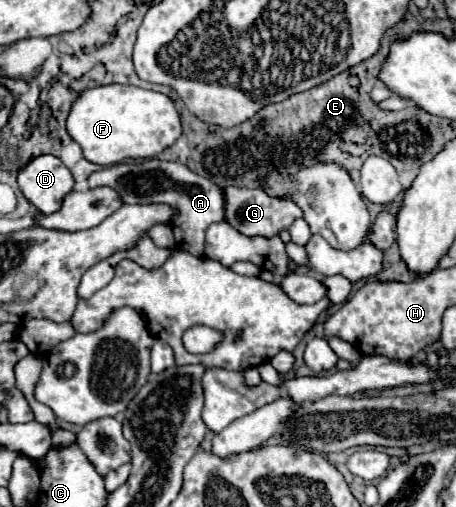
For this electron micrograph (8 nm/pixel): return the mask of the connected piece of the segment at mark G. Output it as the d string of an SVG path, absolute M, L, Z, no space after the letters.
M224 187L226 191L226 221L244 235L278 235L280 229L288 229L294 219L302 217L302 209L290 197L272 197L264 187Z

